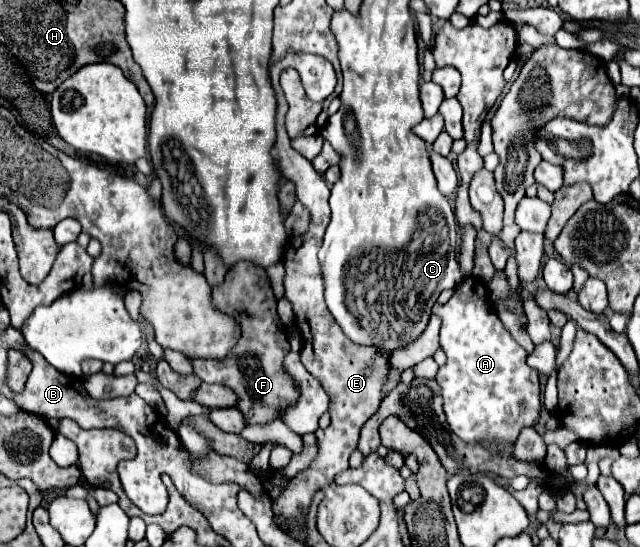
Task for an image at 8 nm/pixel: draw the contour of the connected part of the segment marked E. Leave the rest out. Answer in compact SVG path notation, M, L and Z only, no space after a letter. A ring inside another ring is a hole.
M288 52L282 58L282 61L272 64L272 68L270 68L272 86L274 86L276 96L278 96L278 114L276 114L278 138L276 138L276 144L274 144L274 158L278 162L278 168L280 168L282 176L296 184L298 200L304 206L308 206L310 212L312 212L310 230L308 230L306 236L300 238L302 240L300 248L294 250L294 262L284 262L284 266L286 266L286 278L284 278L286 298L292 304L294 318L296 318L296 328L302 336L302 350L300 350L302 364L326 388L326 392L330 396L330 416L332 416L332 424L326 430L316 432L318 456L316 456L314 464L306 472L298 472L288 482L284 492L278 498L272 500L274 516L284 518L286 524L288 524L288 522L304 518L306 508L310 508L310 504L312 504L314 492L334 484L334 476L348 468L348 458L358 446L358 436L360 436L362 424L378 410L378 406L382 402L382 384L388 376L388 356L390 356L390 352L380 352L376 346L354 344L352 340L348 340L344 336L344 332L340 328L338 328L338 334L328 336L328 328L336 326L336 322L334 322L332 314L328 312L328 308L324 304L324 280L322 280L322 270L320 270L320 262L318 262L316 254L322 246L322 238L324 238L326 226L330 222L330 206L328 206L330 188L326 186L322 174L318 174L314 170L312 162L306 160L302 154L298 154L290 146L290 138L288 138L286 126L284 126L284 116L288 112L288 104L284 94L282 94L282 88L278 84L278 78L280 78L282 70L286 68L296 68L298 70L298 74L302 78L302 84L304 84L304 90L306 90L308 98L314 100L314 102L322 102L326 96L330 96L334 92L336 72L326 58L292 52Z

